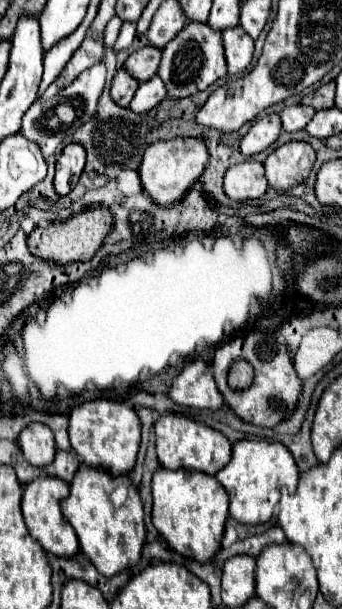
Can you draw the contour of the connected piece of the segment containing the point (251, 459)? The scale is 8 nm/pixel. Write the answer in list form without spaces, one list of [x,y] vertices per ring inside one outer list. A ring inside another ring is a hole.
[[[239,440],[233,444],[231,462],[215,474],[215,478],[225,486],[229,494],[229,514],[243,524],[263,524],[271,518],[281,488],[297,488],[299,470],[287,446],[281,442],[259,442],[259,440]]]

